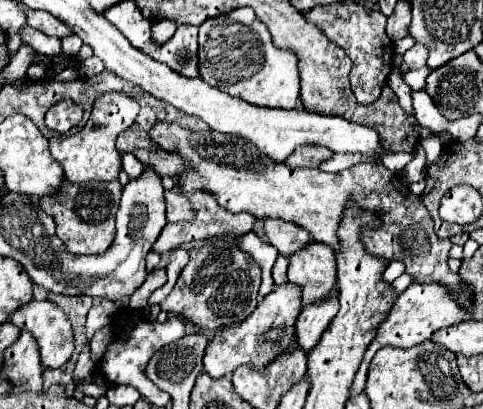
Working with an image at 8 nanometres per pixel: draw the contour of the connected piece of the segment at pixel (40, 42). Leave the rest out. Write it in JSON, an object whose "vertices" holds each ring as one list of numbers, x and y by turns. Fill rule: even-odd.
{"vertices":[[24,26,24,28,20,30,20,36,22,36,22,40,24,40,26,44,30,44,30,46,32,46,36,52,40,52,40,54,54,56,54,54,62,52,62,42,60,42,60,38,46,36,46,34,42,34,42,32,30,28,30,26]]}

